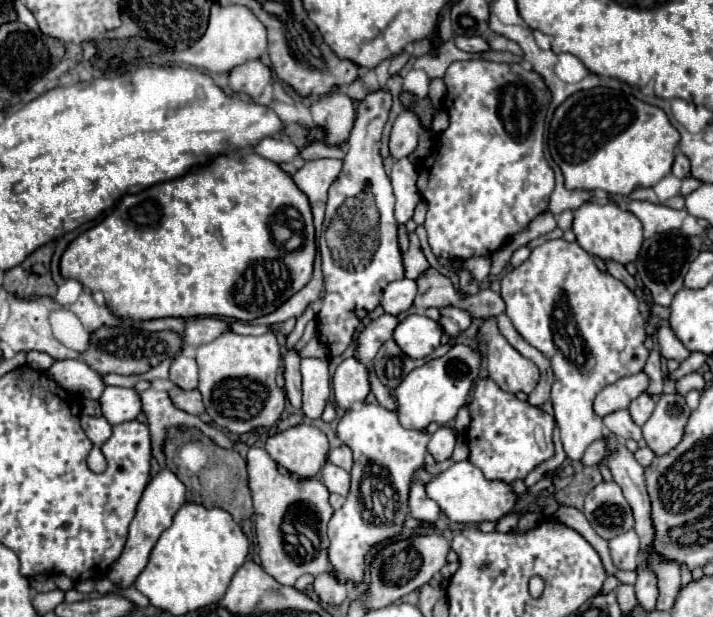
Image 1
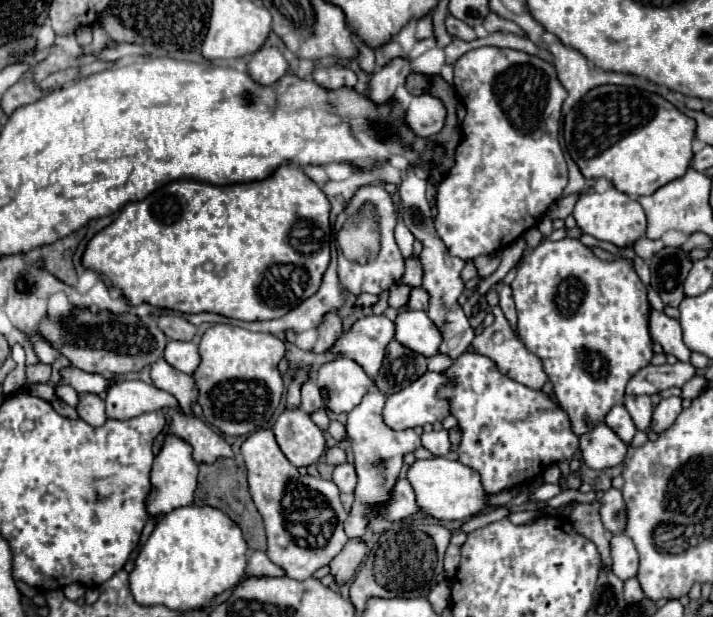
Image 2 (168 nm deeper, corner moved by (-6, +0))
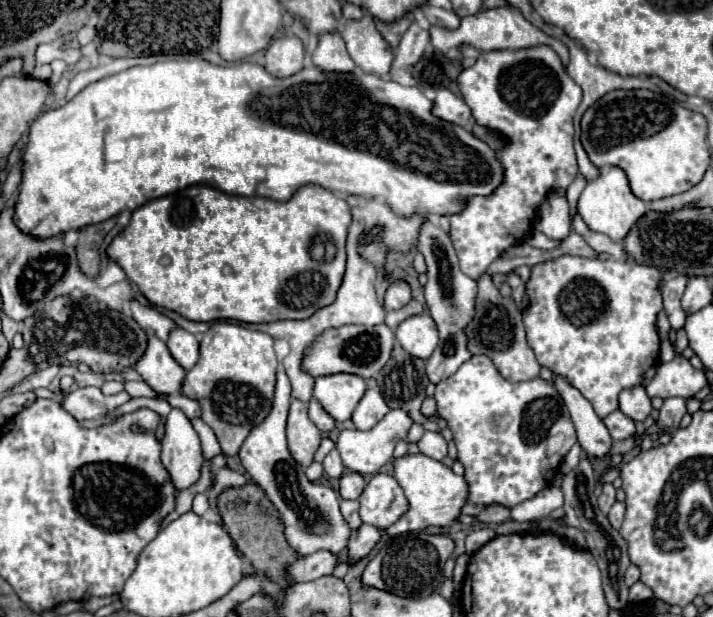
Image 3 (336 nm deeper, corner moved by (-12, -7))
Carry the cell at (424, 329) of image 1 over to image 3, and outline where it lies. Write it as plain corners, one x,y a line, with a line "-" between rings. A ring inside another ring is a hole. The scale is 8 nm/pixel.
420,313
402,321
396,329
396,339
412,357
428,359
438,343
438,329
428,313

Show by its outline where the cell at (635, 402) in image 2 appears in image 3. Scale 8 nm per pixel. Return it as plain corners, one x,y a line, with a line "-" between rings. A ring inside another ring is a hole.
636,385
636,387
620,391
618,409
634,421
644,421
652,411
650,397
646,395
646,389
642,385

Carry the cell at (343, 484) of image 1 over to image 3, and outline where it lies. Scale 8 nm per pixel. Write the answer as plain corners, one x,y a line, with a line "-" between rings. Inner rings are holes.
344,473
340,477
340,495
342,499
358,499
364,491
366,481
360,473

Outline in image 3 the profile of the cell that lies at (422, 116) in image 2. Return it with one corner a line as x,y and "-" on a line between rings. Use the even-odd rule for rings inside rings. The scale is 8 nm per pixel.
440,89
434,99
434,115
444,121
466,127
468,119
472,117
472,111
462,97
454,95
450,89

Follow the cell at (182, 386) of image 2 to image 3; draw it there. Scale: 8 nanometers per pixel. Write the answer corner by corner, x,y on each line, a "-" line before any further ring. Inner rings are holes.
148,335
148,347
132,369
138,371
156,393
176,393
180,389
180,379
184,379
184,369
156,335

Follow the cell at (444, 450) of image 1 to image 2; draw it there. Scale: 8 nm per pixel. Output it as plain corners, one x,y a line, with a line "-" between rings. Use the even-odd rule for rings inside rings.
436,428
432,432
422,434
422,446
428,448
434,456
446,456
450,452
450,438
444,428

